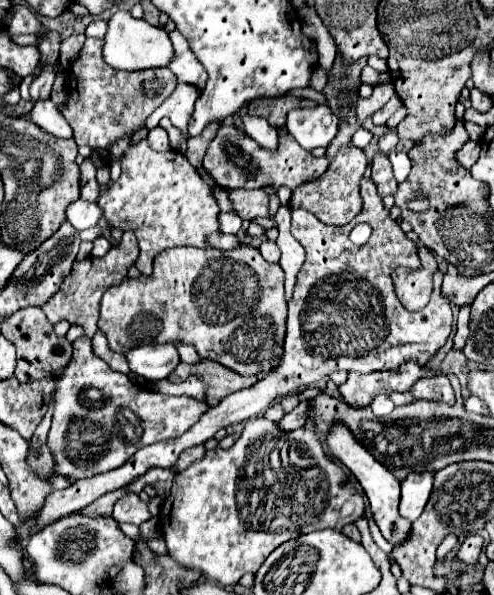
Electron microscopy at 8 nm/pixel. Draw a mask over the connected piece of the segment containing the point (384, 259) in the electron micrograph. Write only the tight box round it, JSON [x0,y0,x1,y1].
[17,178,453,544]

